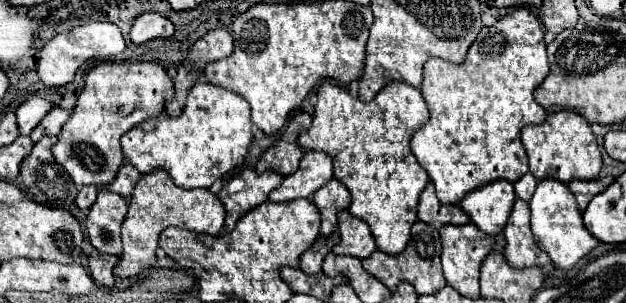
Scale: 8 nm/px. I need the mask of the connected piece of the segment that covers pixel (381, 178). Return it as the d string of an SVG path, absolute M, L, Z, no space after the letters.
M323 82L317 90L317 106L313 112L313 122L309 130L301 132L297 142L303 148L321 150L333 158L335 178L343 182L351 192L351 206L347 208L351 216L361 218L371 228L377 250L385 254L399 254L409 240L411 224L417 220L417 202L419 194L425 190L429 182L429 174L419 166L417 158L409 148L409 140L413 132L427 120L427 104L421 96L421 90L409 86L407 82L389 82L379 90L379 94L371 102L361 102L353 98L345 88L339 88L331 82Z

